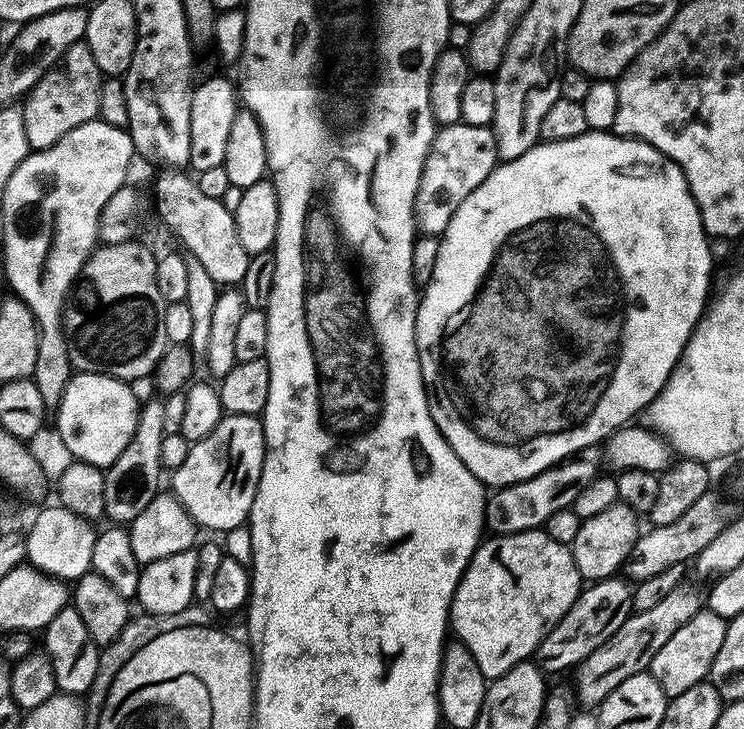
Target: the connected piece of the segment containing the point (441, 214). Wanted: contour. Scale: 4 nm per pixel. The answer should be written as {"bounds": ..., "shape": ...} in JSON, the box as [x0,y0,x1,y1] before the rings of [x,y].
{"bounds":[416,123,497,237],"shape":[[[466,123],[441,127],[432,139],[416,195],[416,227],[421,233],[439,237],[462,202],[497,167],[496,133],[491,127]]]}

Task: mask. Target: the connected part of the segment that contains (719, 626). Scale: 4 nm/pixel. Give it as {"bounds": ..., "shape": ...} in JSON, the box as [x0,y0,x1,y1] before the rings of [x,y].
{"bounds":[650,610,728,698],"shape":[[[702,610],[690,617],[682,626],[673,628],[665,636],[664,645],[657,652],[652,653],[650,669],[654,682],[658,682],[658,686],[662,686],[665,696],[671,698],[683,694],[684,691],[690,690],[690,686],[696,686],[708,680],[708,672],[714,666],[714,657],[718,654],[718,649],[722,647],[722,638],[726,638],[727,629],[728,620],[725,617],[714,614],[710,610]]]}

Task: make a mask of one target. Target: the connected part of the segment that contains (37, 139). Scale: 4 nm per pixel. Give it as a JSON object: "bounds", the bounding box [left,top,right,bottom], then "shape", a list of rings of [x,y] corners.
{"bounds":[22,42,102,150],"shape":[[[86,42],[71,44],[58,63],[47,69],[32,85],[22,104],[28,147],[32,150],[49,148],[58,138],[70,134],[78,126],[97,119],[100,114],[102,73]]]}

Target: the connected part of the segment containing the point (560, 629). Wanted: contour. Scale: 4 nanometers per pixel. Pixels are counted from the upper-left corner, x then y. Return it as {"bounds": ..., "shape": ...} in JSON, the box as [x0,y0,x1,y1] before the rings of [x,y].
{"bounds":[534,579,632,672],"shape":[[[615,579],[597,580],[589,583],[580,596],[566,610],[564,617],[544,635],[536,647],[534,663],[541,672],[564,672],[575,669],[588,656],[596,656],[598,646],[602,646],[618,629],[625,627],[632,606],[632,588],[627,583],[615,584]]]}

